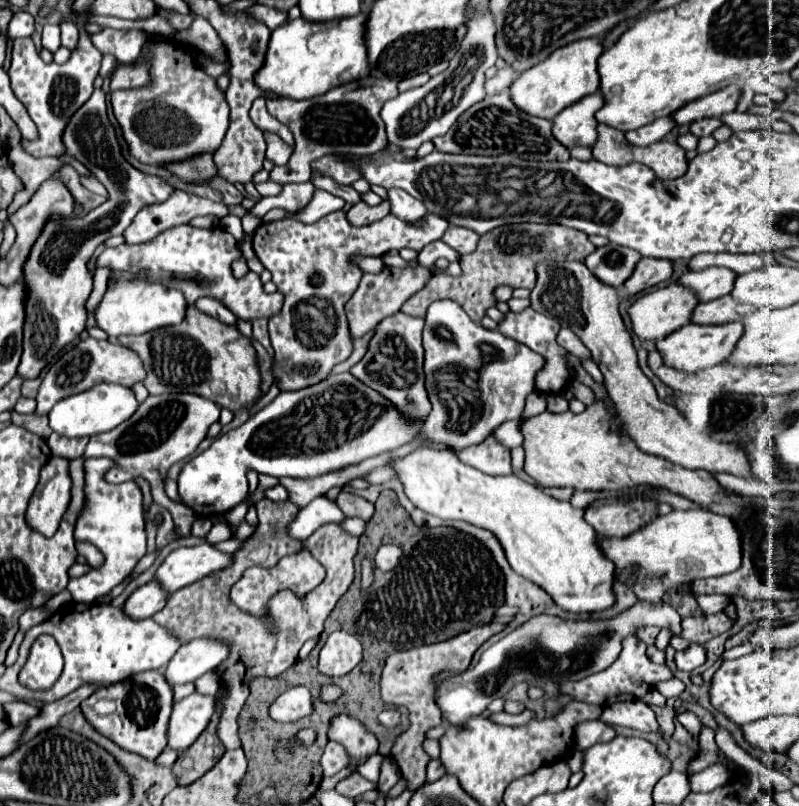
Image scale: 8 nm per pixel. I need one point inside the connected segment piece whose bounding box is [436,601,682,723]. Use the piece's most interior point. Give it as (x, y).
(547, 647)

